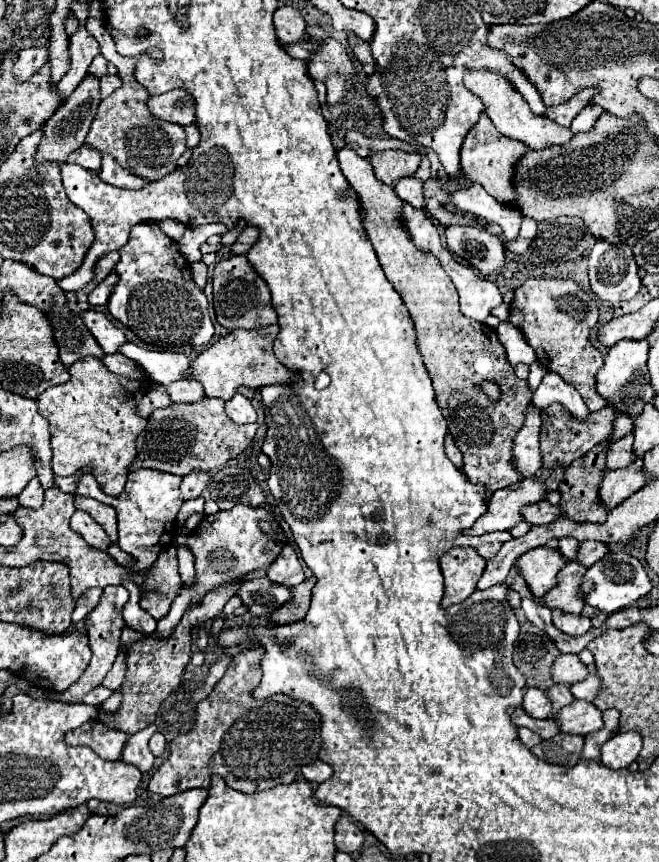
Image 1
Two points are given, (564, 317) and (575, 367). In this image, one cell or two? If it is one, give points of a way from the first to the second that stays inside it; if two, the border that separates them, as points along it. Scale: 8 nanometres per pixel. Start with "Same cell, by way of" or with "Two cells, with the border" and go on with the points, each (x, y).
Same cell, by way of (572, 343)

